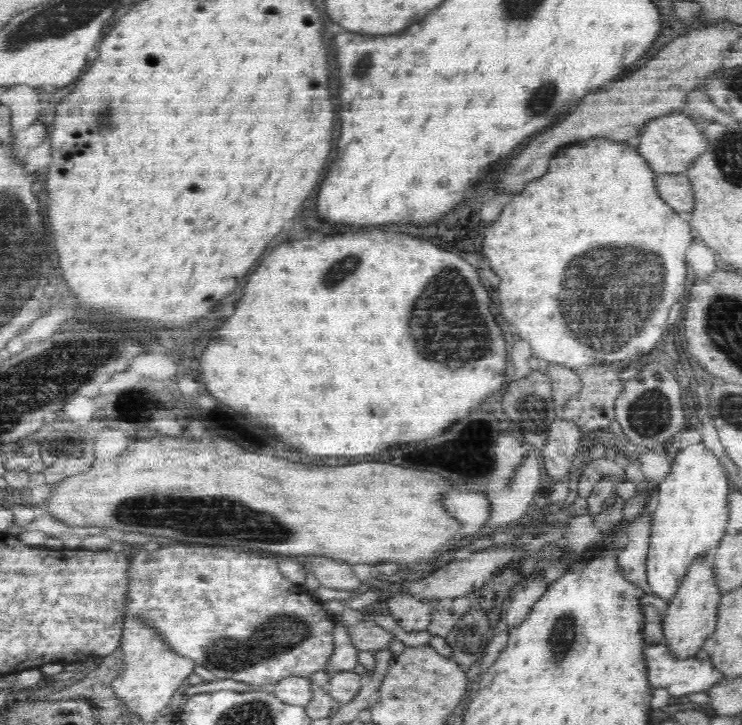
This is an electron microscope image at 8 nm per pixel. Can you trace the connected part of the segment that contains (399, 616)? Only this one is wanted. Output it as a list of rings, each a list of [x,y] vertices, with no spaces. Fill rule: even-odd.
[[[396,595],[387,600],[390,617],[402,632],[426,630],[429,623],[429,610],[434,601],[418,602],[405,595]]]

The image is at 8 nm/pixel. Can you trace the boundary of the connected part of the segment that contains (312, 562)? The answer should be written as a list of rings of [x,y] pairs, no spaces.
[[[311,557],[304,559],[305,568],[312,570],[314,575],[325,587],[340,590],[354,590],[368,580],[360,580],[354,572],[354,564],[344,560],[332,560],[328,557]]]

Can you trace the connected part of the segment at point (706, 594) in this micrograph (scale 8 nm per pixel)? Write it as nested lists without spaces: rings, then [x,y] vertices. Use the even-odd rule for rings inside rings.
[[[713,550],[698,553],[690,562],[675,595],[667,601],[663,616],[664,644],[678,657],[695,655],[702,648],[706,637],[714,632],[718,620],[718,606],[722,602],[722,587],[714,571]]]

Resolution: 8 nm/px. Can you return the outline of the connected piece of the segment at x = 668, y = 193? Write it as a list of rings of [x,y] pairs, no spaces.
[[[688,173],[658,175],[656,185],[658,185],[660,195],[674,209],[680,212],[692,212],[694,210],[694,187],[692,187]]]

